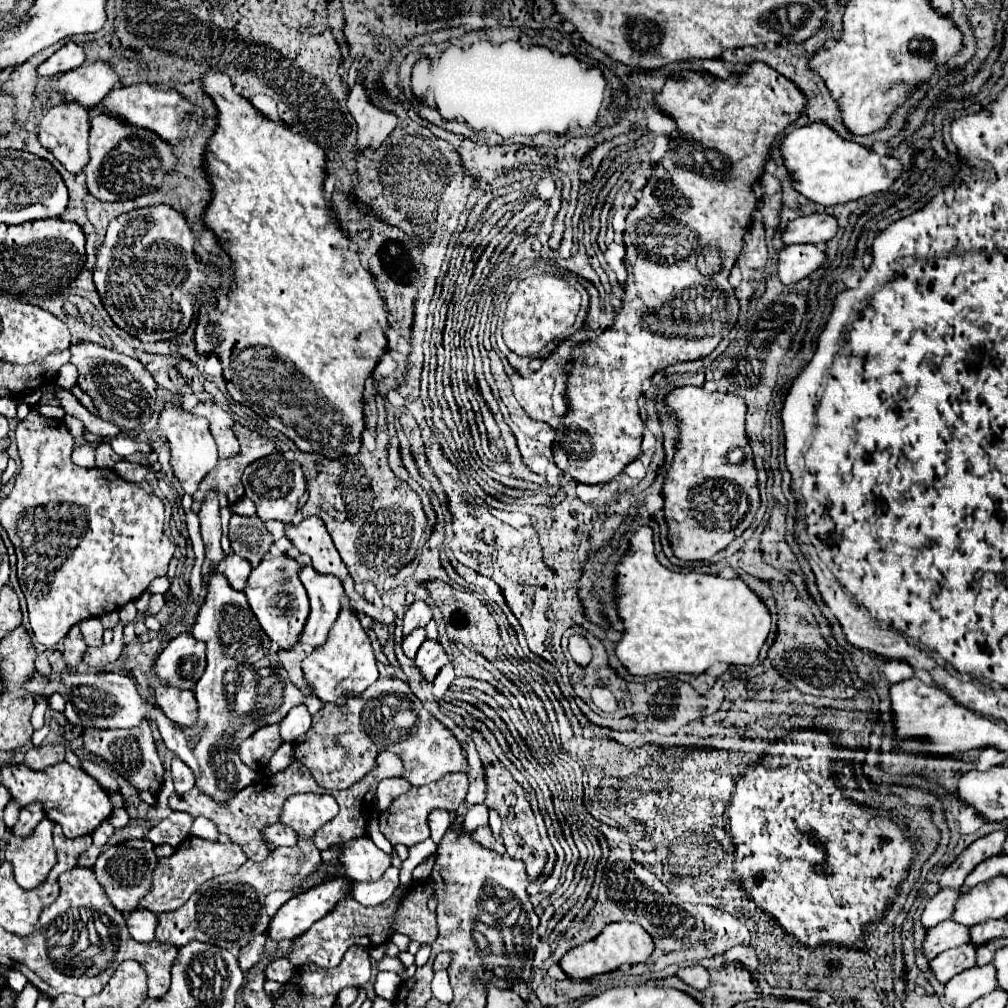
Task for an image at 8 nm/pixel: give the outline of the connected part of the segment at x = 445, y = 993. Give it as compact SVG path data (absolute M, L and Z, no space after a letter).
M439 970L435 972L435 978L433 978L433 996L441 1002L451 1002L453 1000L453 990L451 990L451 984L449 984L449 974L447 970Z

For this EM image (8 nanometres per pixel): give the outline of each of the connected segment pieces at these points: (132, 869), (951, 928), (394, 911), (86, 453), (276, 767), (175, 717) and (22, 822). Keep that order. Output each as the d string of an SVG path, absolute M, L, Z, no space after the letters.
M133 838L133 840L119 842L119 844L109 844L95 862L95 876L97 876L97 882L103 886L105 894L109 896L111 904L123 914L129 914L139 908L139 900L151 890L153 870L157 862L159 858L155 854L155 844L149 840Z
M951 918L933 926L929 932L927 932L927 940L923 944L923 950L927 954L927 958L935 958L937 954L949 950L949 948L957 948L965 942L969 942L969 926L965 924L959 924L959 922L953 922Z
M413 882L409 888L399 888L393 898L389 898L389 902L373 908L365 908L355 902L355 898L347 898L331 914L317 920L305 934L293 938L287 958L295 968L307 964L315 964L319 968L335 968L351 946L361 944L361 938L367 938L371 934L387 934L385 938L389 938L391 934L401 932L411 940L417 940L419 944L431 944L437 938L437 924L435 914L427 908L429 894L431 892L425 882Z
M83 444L83 448L75 448L73 450L73 462L77 466L93 468L95 466L95 448L91 444Z
M283 742L283 746L273 754L273 758L271 758L271 762L269 762L267 770L269 770L269 774L271 775L276 774L279 771L285 770L293 760L295 760L293 744Z
M157 686L155 690L157 706L165 712L165 716L181 726L193 726L197 722L197 700L193 690L181 690L175 686Z
M33 802L33 804L25 806L25 808L21 808L21 816L19 816L17 824L13 826L13 832L17 836L29 836L43 818L45 818L43 804L41 802Z

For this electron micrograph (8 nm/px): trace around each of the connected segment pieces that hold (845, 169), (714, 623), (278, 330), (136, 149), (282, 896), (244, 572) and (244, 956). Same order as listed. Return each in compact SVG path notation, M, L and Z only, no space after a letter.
M811 122L795 128L783 138L781 154L793 176L795 190L803 192L811 202L819 202L823 206L845 204L849 200L883 192L903 174L903 164L897 158L883 158L867 146L849 142L825 122Z
M641 526L631 538L631 548L617 566L617 604L625 624L623 638L615 652L631 674L651 676L663 672L703 674L713 662L751 666L771 632L771 614L767 604L743 580L725 580L699 572L671 572L655 556L653 528Z
M207 72L203 78L203 88L215 100L215 104L219 108L217 132L211 138L209 150L207 150L207 174L211 174L215 194L213 194L213 202L209 204L209 210L203 214L203 220L221 240L231 242L227 254L233 260L237 288L229 294L229 306L225 312L219 312L217 306L201 306L199 308L199 318L197 318L197 328L195 328L197 348L199 348L199 352L207 352L207 354L215 352L221 358L225 378L241 378L241 374L237 374L237 370L245 370L245 404L255 414L259 414L271 428L275 428L275 430L283 432L287 438L291 438L301 452L323 454L327 458L341 458L345 454L355 456L361 450L361 432L365 430L365 416L363 416L365 380L371 378L379 358L385 354L385 348L387 348L385 330L389 328L389 322L387 322L385 300L379 294L373 274L361 264L359 252L349 250L349 244L351 244L349 234L339 226L337 218L333 216L333 208L325 200L323 180L327 176L327 156L323 154L323 150L315 142L307 140L305 136L295 134L289 128L283 128L283 126L259 116L247 98L233 92L233 84L227 74Z
M101 106L91 110L91 122L91 160L89 166L85 166L85 176L89 192L99 200L117 202L149 194L157 190L167 178L167 174L179 164L173 146L165 142L161 136L147 128L131 126L119 116L103 112Z
M273 892L265 898L265 908L267 908L267 914L269 916L275 916L275 912L291 898L293 894L291 892Z
M229 554L227 562L225 562L225 568L223 568L223 574L227 576L229 584L235 590L243 590L245 584L247 584L247 578L251 574L251 564L237 554Z
M265 936L255 938L253 942L249 942L247 946L241 948L237 960L239 960L239 966L241 966L243 972L251 970L251 968L259 962L259 958L261 958L261 954L263 954L263 946L265 946Z

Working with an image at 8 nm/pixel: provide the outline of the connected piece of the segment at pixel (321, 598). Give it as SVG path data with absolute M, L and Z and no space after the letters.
M303 566L299 578L311 602L311 612L309 612L309 618L305 622L299 642L319 648L327 642L329 630L333 622L337 620L341 598L345 596L343 586L333 574L319 574L313 566Z

